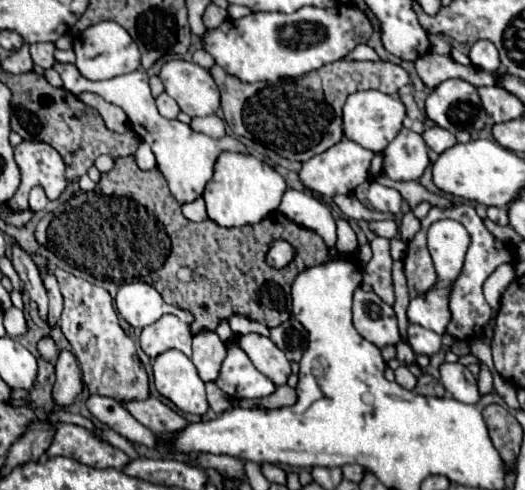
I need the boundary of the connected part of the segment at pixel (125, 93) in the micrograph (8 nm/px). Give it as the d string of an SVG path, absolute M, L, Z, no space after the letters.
M55 64L55 70L63 78L63 88L67 88L69 92L75 92L75 96L79 96L83 92L93 92L93 94L99 94L101 98L105 98L107 102L117 104L125 110L131 130L135 130L135 134L141 140L151 144L151 148L155 152L155 158L157 158L157 168L165 176L165 180L169 184L169 190L179 204L187 204L187 202L193 202L193 200L201 198L205 184L211 178L211 168L213 168L215 156L219 156L219 152L223 152L223 150L245 152L245 146L231 136L211 138L207 134L195 132L189 124L183 124L179 120L163 118L155 108L155 98L151 96L151 90L149 90L149 84L147 84L147 80L149 80L147 72L135 70L131 74L115 76L111 80L91 82L91 80L83 78L73 64Z

